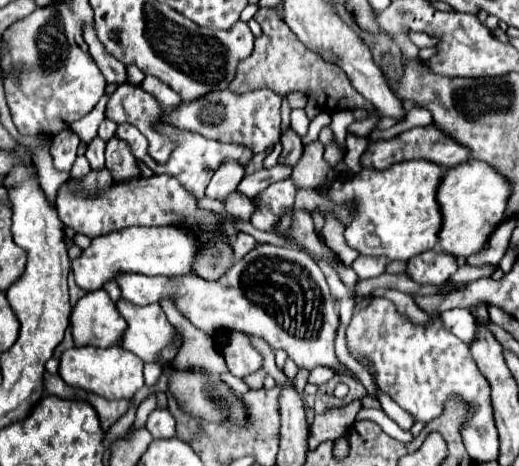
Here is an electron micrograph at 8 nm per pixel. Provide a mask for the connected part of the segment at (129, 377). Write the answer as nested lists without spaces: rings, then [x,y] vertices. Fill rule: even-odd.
[[[112,345],[106,349],[98,347],[72,347],[66,349],[60,357],[58,375],[74,387],[82,387],[90,393],[96,393],[104,399],[132,399],[134,393],[144,387],[144,375],[142,375],[144,361],[130,351]]]

